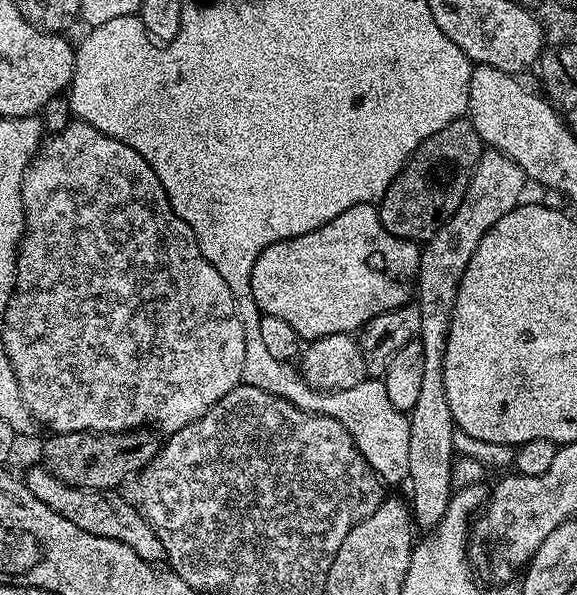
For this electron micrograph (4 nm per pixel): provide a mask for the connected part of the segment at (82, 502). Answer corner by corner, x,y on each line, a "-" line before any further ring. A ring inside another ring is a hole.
42,464
30,467
25,474
22,474
22,481
30,492
34,492
34,496
38,496
38,500
42,500
42,504
46,504
46,508
54,508
58,516
66,516
66,520
70,520
70,524
78,524
82,532
90,532
106,540
125,542
147,562
160,564
165,561
162,540
158,540
154,528
150,528
148,521
124,499
123,493
116,490
74,488
58,480

